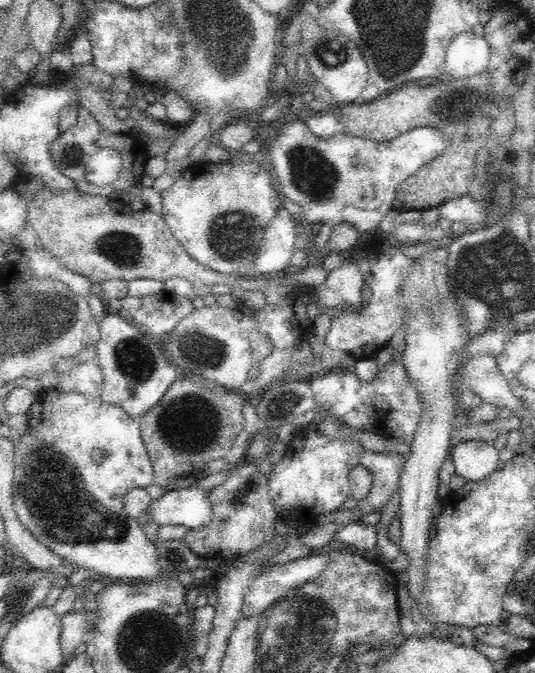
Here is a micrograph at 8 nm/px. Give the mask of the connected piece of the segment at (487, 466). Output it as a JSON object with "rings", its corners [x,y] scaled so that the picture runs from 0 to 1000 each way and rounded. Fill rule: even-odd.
{"rings":[[[871,654],[841,669],[850,704],[871,715],[905,713],[933,695],[933,670],[897,654]]]}

